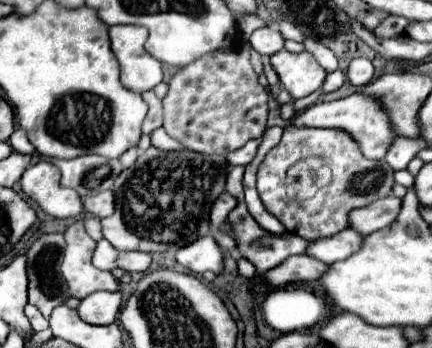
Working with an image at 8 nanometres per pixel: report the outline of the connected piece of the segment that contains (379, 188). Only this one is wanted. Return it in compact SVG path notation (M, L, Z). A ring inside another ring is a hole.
M288 124L284 128L284 136L276 148L272 148L258 170L258 194L264 202L266 210L274 214L288 232L302 234L302 238L318 240L334 236L348 228L348 214L356 208L364 208L378 198L392 194L394 186L394 170L384 162L368 162L356 150L356 142L348 138L342 130L330 128L296 128ZM316 156L330 170L332 180L328 186L320 188L314 198L304 198L302 202L294 202L288 198L288 168L302 158Z

